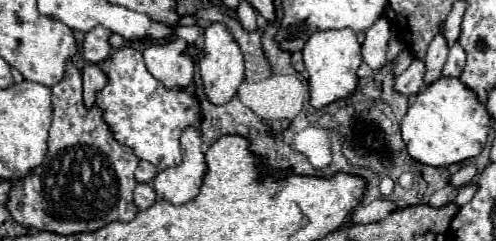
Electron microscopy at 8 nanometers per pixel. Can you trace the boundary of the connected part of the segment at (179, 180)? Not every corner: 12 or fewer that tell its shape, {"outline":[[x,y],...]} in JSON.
{"outline":[[183,131],[183,163],[157,173],[155,193],[173,205],[195,199],[207,173],[201,135]]}

